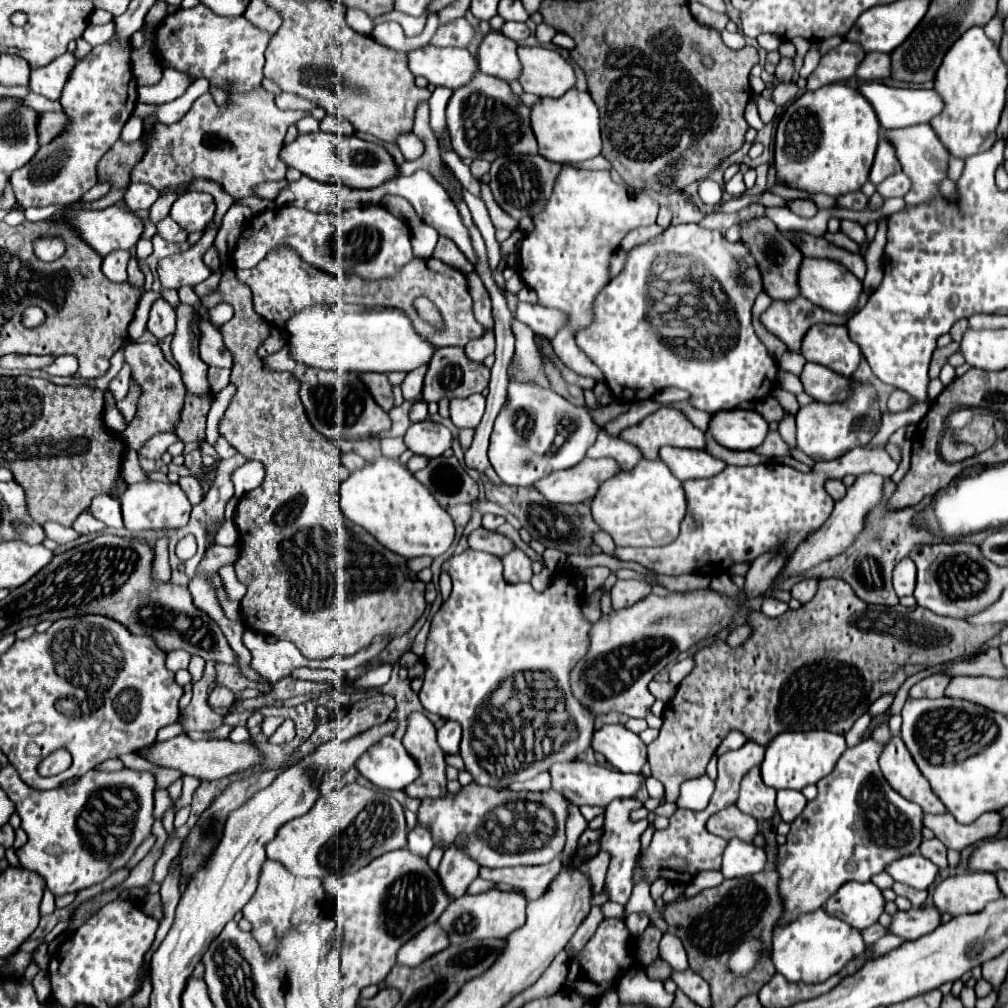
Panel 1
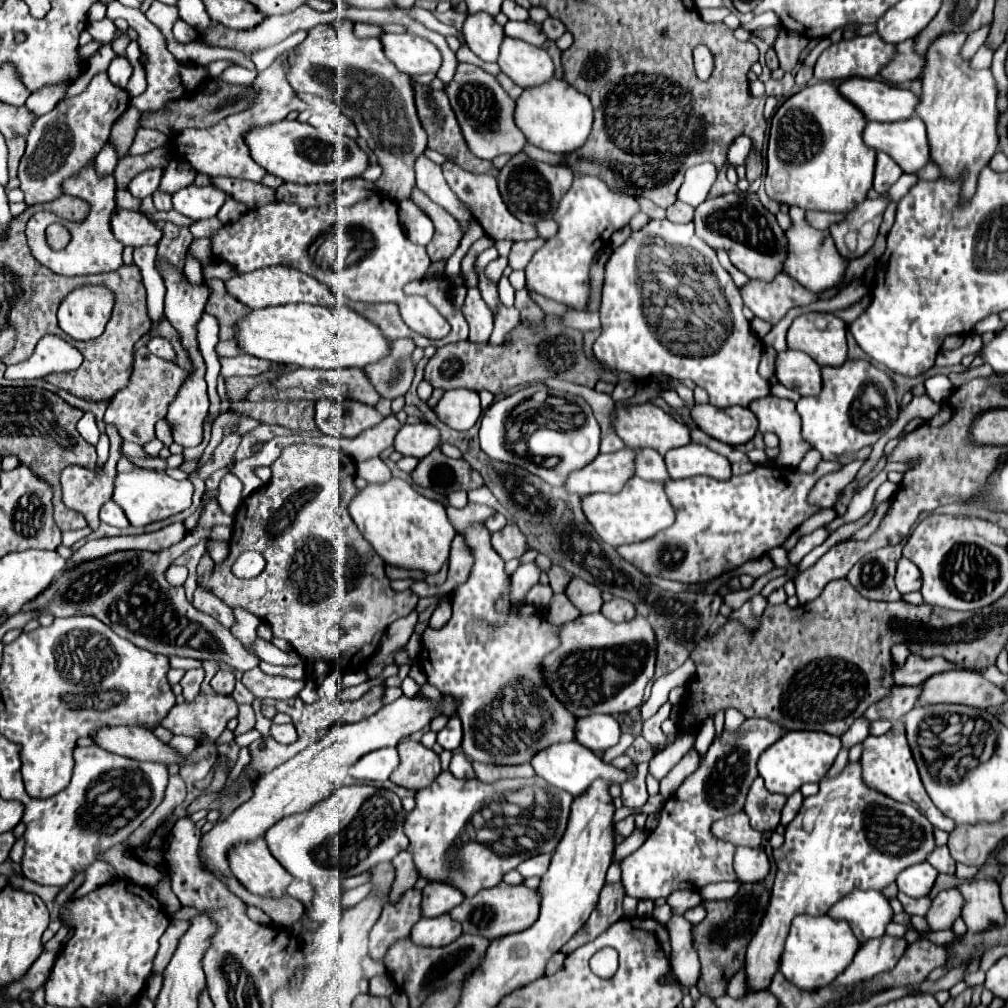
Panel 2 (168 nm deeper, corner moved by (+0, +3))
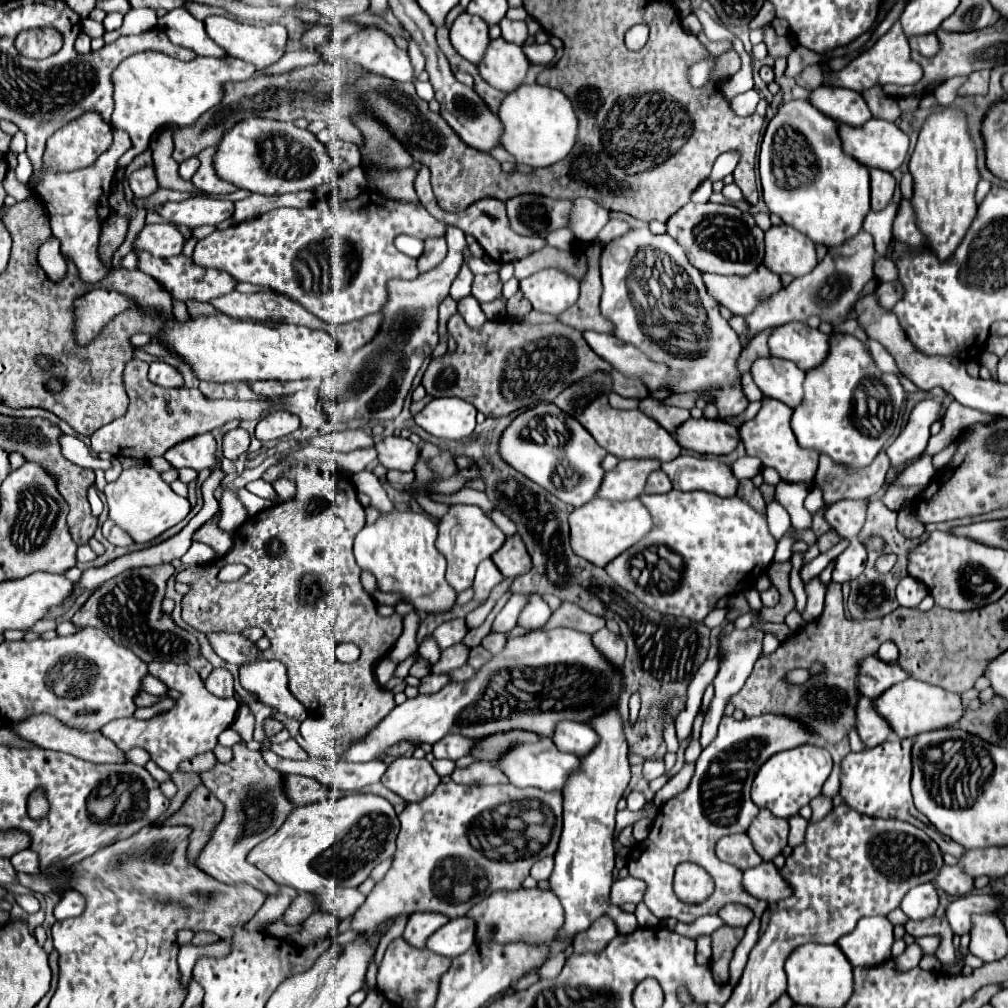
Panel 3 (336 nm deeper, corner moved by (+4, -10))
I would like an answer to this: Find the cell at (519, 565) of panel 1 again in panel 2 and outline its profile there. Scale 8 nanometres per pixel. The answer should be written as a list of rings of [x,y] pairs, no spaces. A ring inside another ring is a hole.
[[[533,561],[527,563],[527,565],[521,565],[511,577],[511,603],[517,605],[517,607],[525,605],[527,603],[527,599],[525,599],[527,591],[537,583],[539,583],[537,565]]]

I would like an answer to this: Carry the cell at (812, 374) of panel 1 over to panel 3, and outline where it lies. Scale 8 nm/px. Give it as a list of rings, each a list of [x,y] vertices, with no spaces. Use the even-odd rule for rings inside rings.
[[[759,358],[751,366],[751,374],[761,392],[789,408],[797,408],[803,400],[805,372],[797,364],[783,358]]]

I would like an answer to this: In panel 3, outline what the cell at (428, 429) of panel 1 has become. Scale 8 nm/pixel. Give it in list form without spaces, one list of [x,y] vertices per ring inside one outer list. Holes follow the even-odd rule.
[[[387,436],[377,442],[377,454],[379,462],[389,470],[401,470],[411,472],[419,458],[419,444],[413,444],[407,438],[401,436]]]

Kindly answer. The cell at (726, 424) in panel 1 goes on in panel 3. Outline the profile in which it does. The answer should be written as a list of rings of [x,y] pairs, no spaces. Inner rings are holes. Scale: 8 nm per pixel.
[[[689,418],[677,428],[677,442],[699,454],[729,454],[741,442],[739,430],[725,420]]]

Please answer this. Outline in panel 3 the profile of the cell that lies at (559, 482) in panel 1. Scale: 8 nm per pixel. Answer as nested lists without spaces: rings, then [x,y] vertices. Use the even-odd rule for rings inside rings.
[[[621,460],[613,470],[605,472],[597,496],[605,500],[633,500],[643,494],[647,476],[659,466],[661,462],[657,460]]]

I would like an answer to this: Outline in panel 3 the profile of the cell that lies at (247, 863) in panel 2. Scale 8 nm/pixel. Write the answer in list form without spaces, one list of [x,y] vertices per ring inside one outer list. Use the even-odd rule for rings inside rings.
[[[243,742],[233,746],[233,760],[229,764],[215,764],[211,770],[201,774],[205,788],[225,806],[225,816],[215,828],[209,844],[197,858],[197,866],[213,876],[215,880],[237,886],[251,884],[265,896],[279,894],[279,884],[273,882],[265,872],[247,862],[247,854],[263,842],[269,834],[275,834],[287,820],[293,804],[283,794],[281,772],[269,768],[259,752],[251,752]]]

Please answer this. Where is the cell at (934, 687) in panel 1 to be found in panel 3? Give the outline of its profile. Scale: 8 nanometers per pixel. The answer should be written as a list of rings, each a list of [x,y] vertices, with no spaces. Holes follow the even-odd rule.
[[[861,696],[857,704],[857,734],[867,748],[885,742],[893,734],[889,722],[885,722],[885,718],[881,718],[881,714],[875,710],[873,700],[865,696]]]

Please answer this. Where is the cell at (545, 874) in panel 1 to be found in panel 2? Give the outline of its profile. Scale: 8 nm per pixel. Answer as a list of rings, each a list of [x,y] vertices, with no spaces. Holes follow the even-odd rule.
[[[535,855],[531,859],[527,859],[525,863],[521,863],[517,869],[523,877],[533,877],[533,875],[543,875],[547,869],[547,863],[551,861],[551,855]]]

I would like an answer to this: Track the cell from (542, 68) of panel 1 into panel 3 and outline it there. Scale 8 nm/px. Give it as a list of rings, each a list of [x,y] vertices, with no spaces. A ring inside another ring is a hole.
[[[497,38],[491,40],[487,54],[479,64],[479,74],[493,88],[511,94],[513,90],[517,90],[517,86],[525,82],[529,66],[531,64],[527,62],[521,46]]]

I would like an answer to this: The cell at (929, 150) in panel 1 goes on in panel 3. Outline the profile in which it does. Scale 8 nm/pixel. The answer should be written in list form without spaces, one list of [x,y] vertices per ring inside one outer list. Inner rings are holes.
[[[873,118],[865,126],[857,126],[857,128],[841,124],[839,134],[843,140],[843,150],[855,160],[859,160],[861,164],[865,164],[867,168],[881,168],[881,170],[893,172],[905,162],[909,152],[909,136],[895,122]]]

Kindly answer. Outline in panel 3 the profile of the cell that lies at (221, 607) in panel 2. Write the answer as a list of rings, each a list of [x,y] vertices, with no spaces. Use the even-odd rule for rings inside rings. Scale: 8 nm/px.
[[[213,632],[213,634],[207,634],[207,638],[209,638],[209,644],[213,646],[213,650],[217,652],[217,656],[221,656],[229,664],[241,666],[241,664],[257,660],[259,648],[255,646],[255,642],[251,642],[243,634]]]

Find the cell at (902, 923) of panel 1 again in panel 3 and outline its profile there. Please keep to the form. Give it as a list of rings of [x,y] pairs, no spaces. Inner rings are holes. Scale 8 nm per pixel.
[[[963,896],[963,898],[957,898],[949,904],[947,912],[945,912],[945,918],[953,930],[955,936],[963,936],[971,930],[971,914],[973,912],[993,912],[1001,906],[1001,898],[999,896]]]

